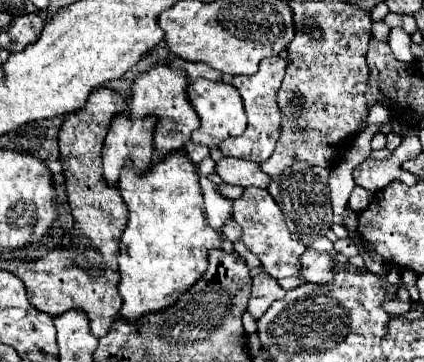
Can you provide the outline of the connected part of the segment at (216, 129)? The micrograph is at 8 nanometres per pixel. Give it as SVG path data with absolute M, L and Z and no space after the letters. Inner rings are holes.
M196 79L196 81L188 83L188 101L200 117L200 129L196 129L192 133L194 143L202 143L202 145L212 147L212 145L222 143L224 139L238 137L246 129L246 113L244 113L240 93L228 83L220 83L220 81L214 83L208 79Z

